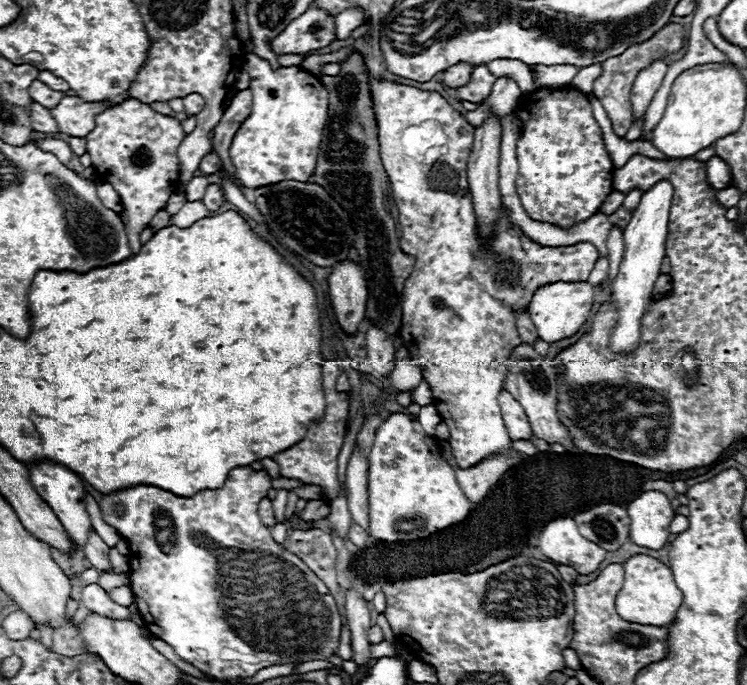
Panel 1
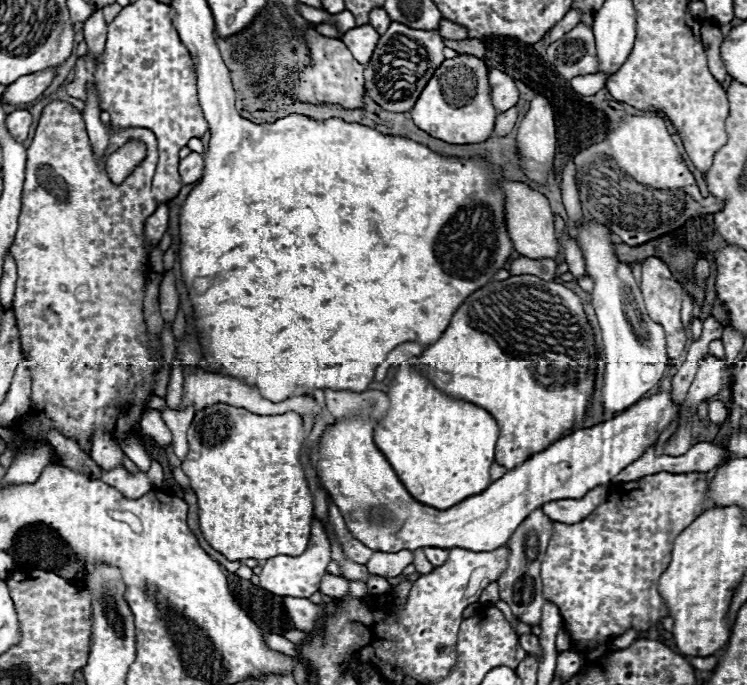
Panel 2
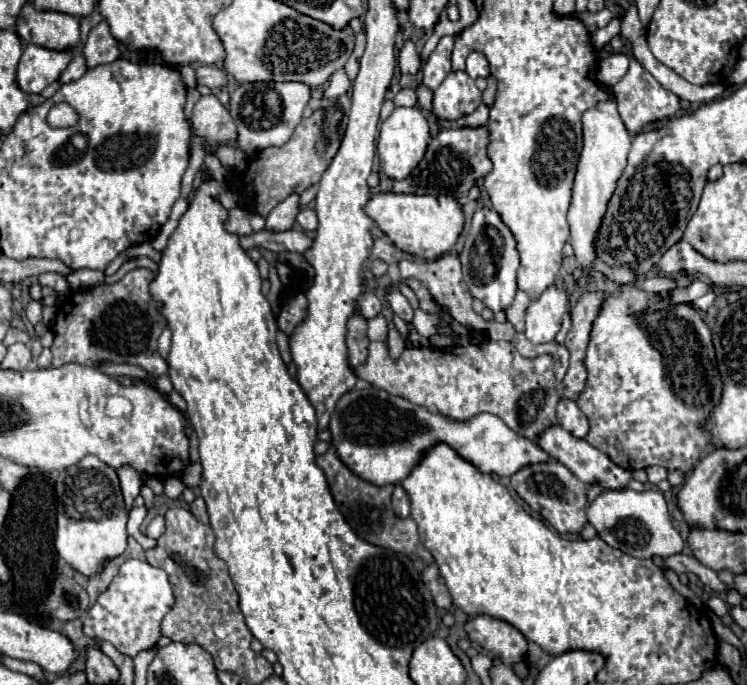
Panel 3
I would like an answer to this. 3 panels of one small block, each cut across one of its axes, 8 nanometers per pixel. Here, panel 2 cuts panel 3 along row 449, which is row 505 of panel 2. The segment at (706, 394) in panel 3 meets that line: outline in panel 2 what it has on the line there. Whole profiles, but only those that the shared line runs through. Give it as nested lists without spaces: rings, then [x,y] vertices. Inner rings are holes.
[[[658,472],[632,482],[612,482],[606,500],[576,524],[554,522],[552,538],[542,560],[542,594],[560,608],[576,652],[590,652],[596,644],[610,642],[630,628],[636,630],[636,638],[642,640],[650,628],[668,616],[668,606],[658,592],[658,580],[670,564],[674,538],[704,512],[706,492],[706,472]]]

